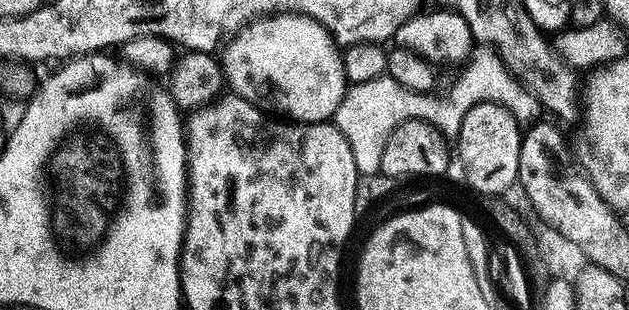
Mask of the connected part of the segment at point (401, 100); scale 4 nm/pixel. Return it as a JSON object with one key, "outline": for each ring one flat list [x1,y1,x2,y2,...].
{"outline":[[478,44,464,69,465,74,454,83,449,97,444,97,441,93,424,93,421,89,412,89,411,86,396,81,392,75,367,79,358,85,350,84,331,121,341,132,343,139,347,139,347,147,351,147,358,174,373,175,381,172,383,147,387,147,391,131,395,131,395,127,399,127,399,123,404,121,426,121,440,130,446,139,455,139,463,127,467,111,484,101,494,101,496,105,507,107,507,111,511,111,511,115,519,123,529,123,542,116,543,110,537,102,537,96,525,88,505,66,505,60,492,45]]}

